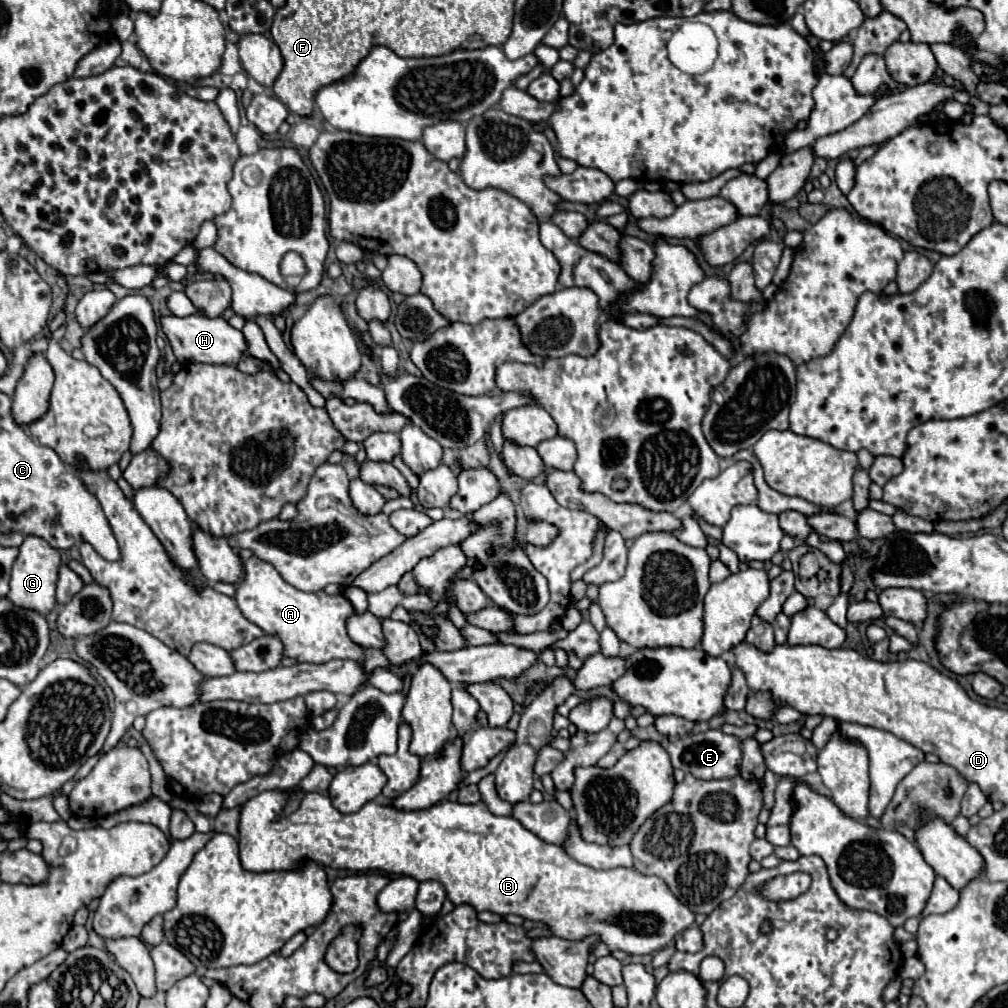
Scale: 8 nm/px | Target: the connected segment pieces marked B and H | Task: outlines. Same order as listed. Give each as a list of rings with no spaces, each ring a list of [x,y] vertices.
[[[264,790],[240,806],[238,846],[244,870],[302,870],[302,866],[312,860],[320,866],[330,866],[336,870],[384,870],[388,874],[412,876],[418,882],[436,880],[446,888],[446,894],[454,904],[470,904],[478,912],[490,910],[500,916],[518,914],[526,920],[546,922],[554,936],[566,940],[580,940],[588,934],[598,934],[600,940],[612,950],[622,950],[628,954],[652,954],[662,950],[678,932],[690,928],[696,918],[694,912],[684,906],[658,876],[644,876],[634,868],[594,870],[584,866],[570,858],[564,848],[540,840],[516,818],[492,814],[482,800],[476,804],[444,800],[428,810],[414,812],[402,812],[386,804],[368,802],[358,812],[340,814],[336,808],[332,808],[328,796],[306,792],[298,804],[298,810],[282,816],[290,794],[292,792],[284,790]]]
[[[168,314],[168,316],[160,316],[160,326],[162,326],[162,332],[166,334],[166,338],[170,340],[174,356],[178,358],[180,364],[186,364],[186,362],[238,364],[238,368],[242,372],[250,372],[250,374],[258,372],[262,368],[270,370],[268,364],[256,360],[250,354],[244,354],[248,350],[246,350],[246,342],[244,342],[242,332],[232,328],[222,316],[210,320],[210,318],[204,318],[204,316],[198,316],[198,314],[190,314],[190,316],[184,316],[184,318]]]

